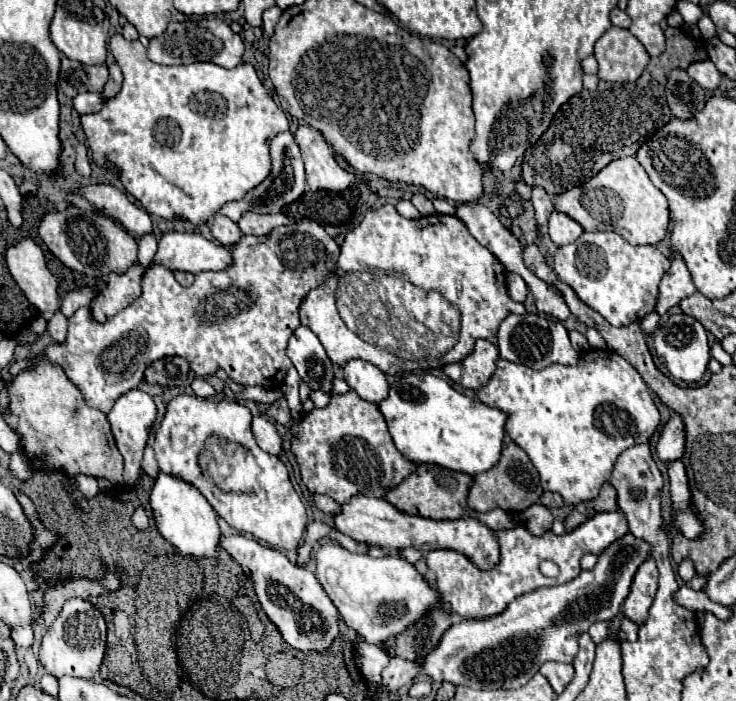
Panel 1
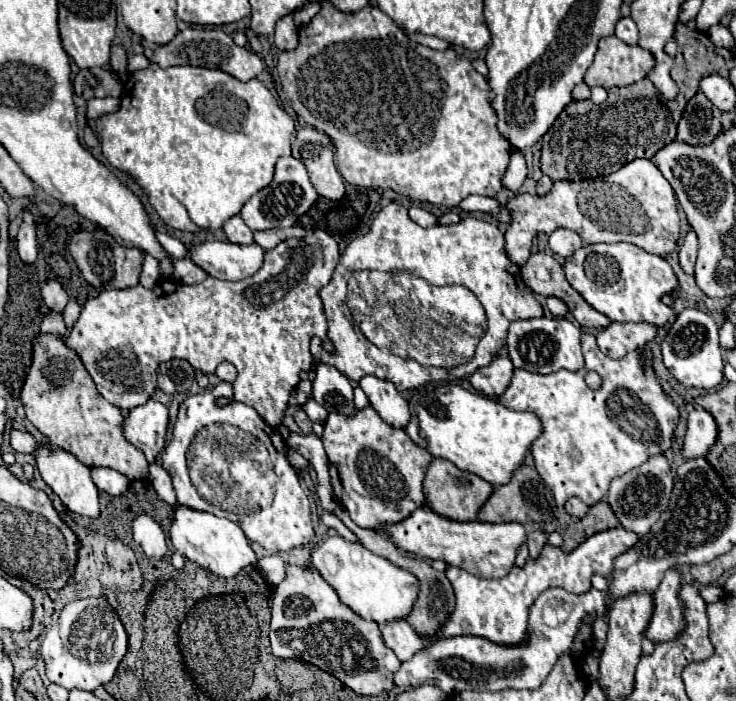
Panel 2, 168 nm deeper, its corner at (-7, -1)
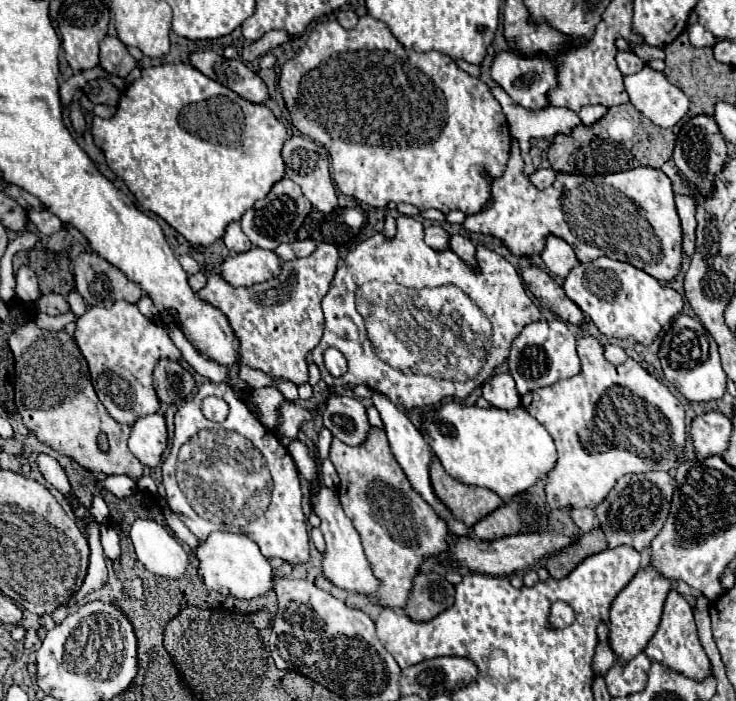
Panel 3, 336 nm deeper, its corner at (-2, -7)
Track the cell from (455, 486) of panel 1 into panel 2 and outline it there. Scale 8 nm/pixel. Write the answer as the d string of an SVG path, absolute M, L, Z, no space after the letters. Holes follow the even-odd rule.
M434 459L424 477L424 495L426 495L424 507L452 521L474 521L478 515L478 509L490 497L492 489L494 487L488 481L480 479L478 475L460 471L456 465L452 465L446 459Z

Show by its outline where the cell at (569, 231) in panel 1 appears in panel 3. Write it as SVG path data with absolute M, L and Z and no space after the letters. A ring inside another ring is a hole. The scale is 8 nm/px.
M549 237L547 239L547 247L543 249L541 259L547 265L551 275L563 277L563 279L569 275L571 267L575 267L575 263L579 263L575 253L573 253L573 247L559 237Z

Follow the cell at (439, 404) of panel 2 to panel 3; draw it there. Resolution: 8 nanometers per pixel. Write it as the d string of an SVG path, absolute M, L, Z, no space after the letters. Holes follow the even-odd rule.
M451 401L441 405L441 429L435 425L435 413L431 411L423 421L421 433L453 479L465 485L487 487L505 501L531 489L537 481L547 477L557 463L551 435L523 407L503 411L495 407L467 407Z

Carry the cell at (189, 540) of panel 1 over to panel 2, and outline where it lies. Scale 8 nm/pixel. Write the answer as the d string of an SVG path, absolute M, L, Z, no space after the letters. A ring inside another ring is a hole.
M176 505L172 511L172 523L170 523L170 539L174 543L174 549L188 557L190 561L202 565L204 569L220 575L220 577L234 577L240 569L254 565L258 559L254 551L250 549L250 541L240 529L238 523L232 523L230 519L216 517L214 513L188 509L184 505Z

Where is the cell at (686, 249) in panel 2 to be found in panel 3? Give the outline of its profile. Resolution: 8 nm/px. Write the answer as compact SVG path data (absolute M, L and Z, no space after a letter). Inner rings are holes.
M679 193L675 195L675 203L677 203L677 211L683 225L683 251L687 255L693 255L695 253L695 227L697 227L695 199L691 197L691 193Z

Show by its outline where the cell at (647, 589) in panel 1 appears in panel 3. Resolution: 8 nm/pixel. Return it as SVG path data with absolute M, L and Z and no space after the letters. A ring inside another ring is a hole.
M671 591L667 595L659 629L651 637L651 641L647 643L645 655L651 661L657 661L663 667L667 667L671 671L679 671L681 675L687 675L689 679L695 679L695 681L703 681L703 679L707 679L707 675L711 675L711 663L703 651L703 647L699 645L699 637L697 637L697 629L695 629L695 621L693 621L693 611L691 611L689 603L677 591Z

